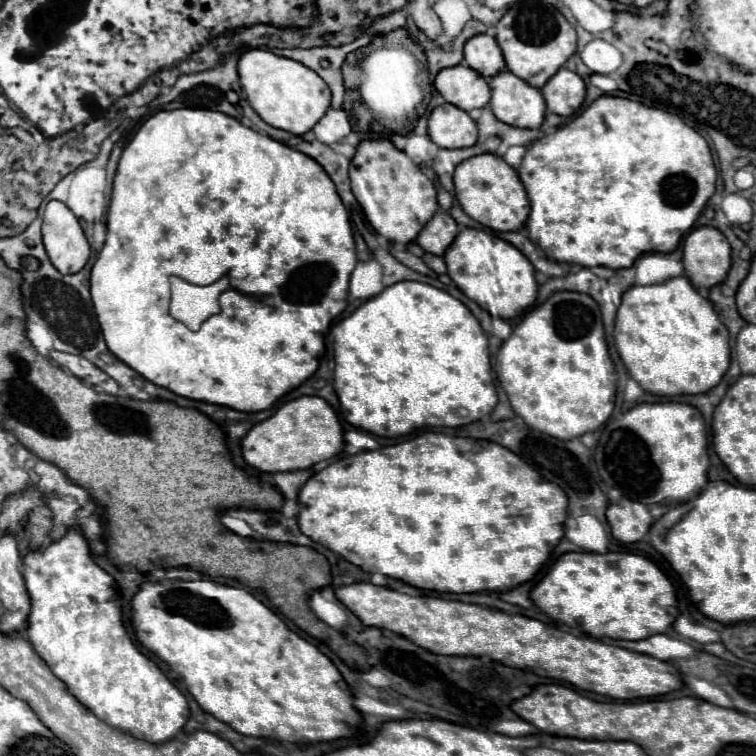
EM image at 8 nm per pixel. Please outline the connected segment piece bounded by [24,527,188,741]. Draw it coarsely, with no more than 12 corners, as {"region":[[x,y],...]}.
{"region":[[80,527],[24,557],[24,635],[102,721],[146,741],[184,693],[122,621]]}

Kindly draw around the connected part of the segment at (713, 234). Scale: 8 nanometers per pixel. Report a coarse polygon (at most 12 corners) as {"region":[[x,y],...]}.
{"region":[[716,227],[684,239],[686,277],[694,287],[726,279],[730,243]]}

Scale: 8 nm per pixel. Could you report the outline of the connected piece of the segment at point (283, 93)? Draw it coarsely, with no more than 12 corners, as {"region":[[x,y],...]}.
{"region":[[268,49],[244,51],[250,107],[302,135],[330,107],[316,71]]}

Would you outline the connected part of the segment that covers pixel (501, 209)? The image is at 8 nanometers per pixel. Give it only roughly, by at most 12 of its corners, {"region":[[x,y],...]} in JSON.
{"region":[[494,153],[454,171],[462,209],[492,231],[518,231],[526,189]]}

